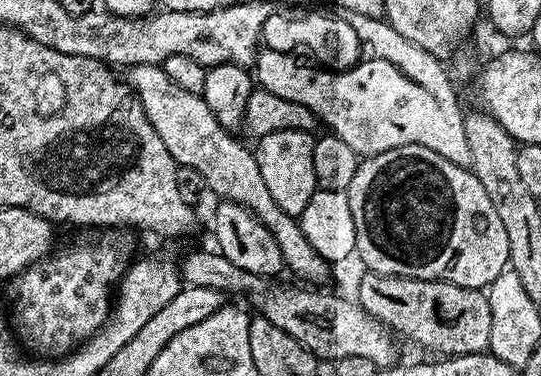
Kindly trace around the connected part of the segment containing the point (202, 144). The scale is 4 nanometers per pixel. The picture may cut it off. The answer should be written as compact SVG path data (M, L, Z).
M164 65L128 67L128 85L141 102L147 120L159 134L159 140L167 147L167 152L176 160L178 166L195 168L203 180L207 180L210 191L218 199L234 202L247 208L275 236L275 244L279 244L281 261L293 274L302 278L305 284L325 284L329 278L330 263L325 261L315 248L303 236L300 221L294 215L283 212L275 200L271 200L271 192L267 192L267 184L263 181L263 172L259 172L256 153L249 150L241 142L236 142L234 135L224 130L219 120L207 108L205 99L200 94L192 94L179 88L167 76Z

